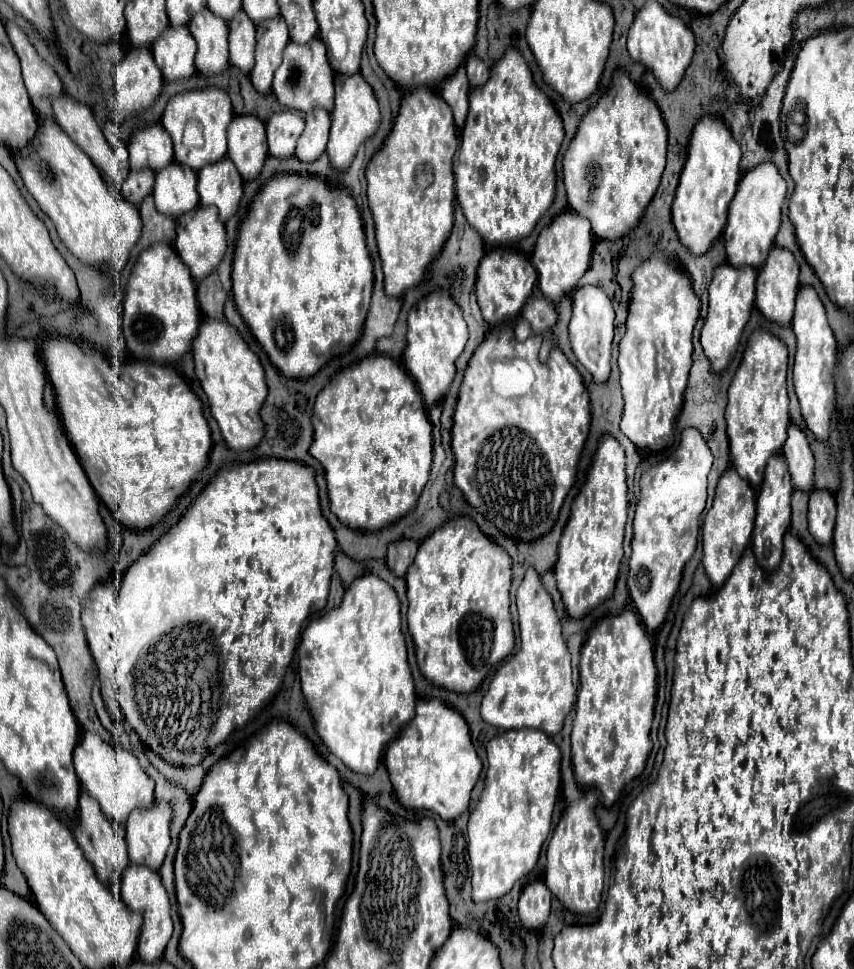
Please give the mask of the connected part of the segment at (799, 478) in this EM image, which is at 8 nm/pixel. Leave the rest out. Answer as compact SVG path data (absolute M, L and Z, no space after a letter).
M789 425L789 437L783 445L783 455L789 465L791 483L795 489L813 489L813 453L809 449L805 433L797 425Z

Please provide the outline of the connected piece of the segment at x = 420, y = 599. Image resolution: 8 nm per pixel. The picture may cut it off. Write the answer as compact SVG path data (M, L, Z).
M453 517L435 529L417 551L407 575L407 623L421 673L455 693L471 693L491 667L513 649L509 615L511 557L465 517Z

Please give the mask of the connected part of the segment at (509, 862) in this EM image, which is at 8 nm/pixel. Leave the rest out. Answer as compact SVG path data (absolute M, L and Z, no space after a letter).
M519 729L519 731L505 731L493 737L487 743L487 773L485 773L485 787L469 815L469 857L471 857L471 885L473 885L473 899L475 901L491 901L499 899L511 891L517 879L527 875L541 853L543 841L549 835L551 815L557 801L559 781L561 781L561 753L559 747L541 731L537 729Z

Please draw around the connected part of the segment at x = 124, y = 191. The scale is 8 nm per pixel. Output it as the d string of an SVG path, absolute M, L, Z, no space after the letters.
M139 169L139 171L131 171L129 177L117 187L117 193L127 199L133 205L139 205L143 201L145 195L149 195L153 191L153 169Z

